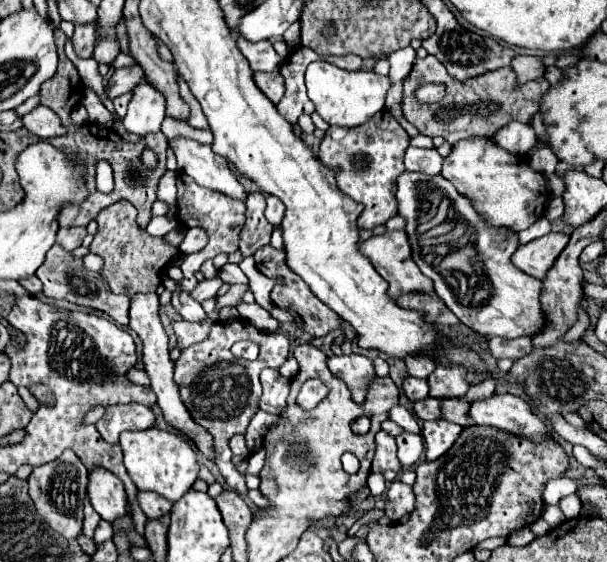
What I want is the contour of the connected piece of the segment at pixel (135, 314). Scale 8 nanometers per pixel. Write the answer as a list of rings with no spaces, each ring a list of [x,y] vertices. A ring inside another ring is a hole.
[[[136,294],[130,302],[130,324],[128,324],[142,340],[142,364],[144,364],[144,370],[150,378],[150,386],[154,390],[154,394],[158,396],[158,406],[162,408],[162,414],[164,414],[164,420],[180,430],[182,434],[186,434],[194,444],[196,448],[206,456],[206,458],[212,458],[212,438],[206,430],[202,430],[202,426],[198,426],[192,416],[188,414],[186,406],[180,402],[180,394],[178,394],[178,386],[176,382],[172,380],[172,374],[174,374],[174,362],[172,358],[168,356],[168,336],[160,324],[160,318],[158,318],[158,294]]]

